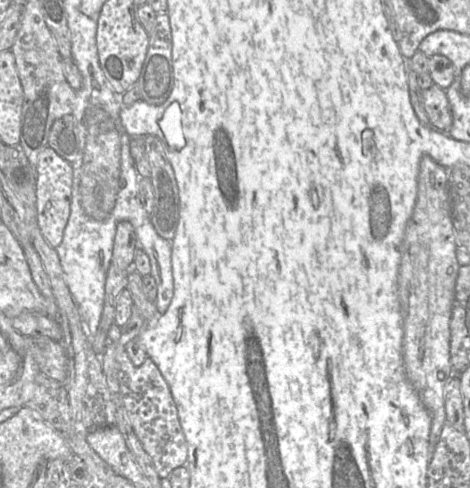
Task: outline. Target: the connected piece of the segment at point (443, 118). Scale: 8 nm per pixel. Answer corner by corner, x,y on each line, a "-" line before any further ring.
433,83
422,91
421,100
430,123
441,132
448,133
453,117
446,90

